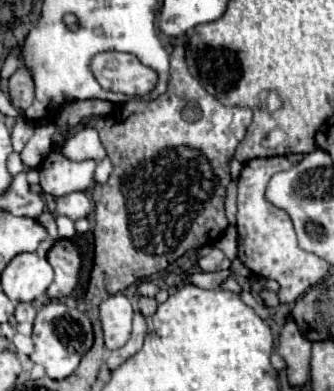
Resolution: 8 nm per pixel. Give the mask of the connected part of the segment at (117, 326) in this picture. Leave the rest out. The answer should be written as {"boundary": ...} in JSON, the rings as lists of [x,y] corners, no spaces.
{"boundary":[[[123,293],[111,295],[99,307],[101,311],[101,325],[103,325],[103,339],[109,351],[119,349],[127,343],[131,335],[131,319],[133,307]]]}

